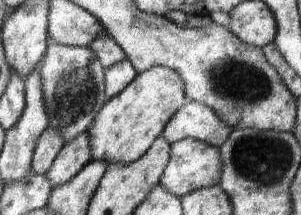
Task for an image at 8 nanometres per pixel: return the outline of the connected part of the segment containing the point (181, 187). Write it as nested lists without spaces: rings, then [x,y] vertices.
[[[184,138],[179,143],[171,144],[171,160],[163,178],[160,179],[160,185],[182,198],[188,192],[218,185],[222,174],[223,160],[219,154],[219,147],[206,144],[204,141]]]

